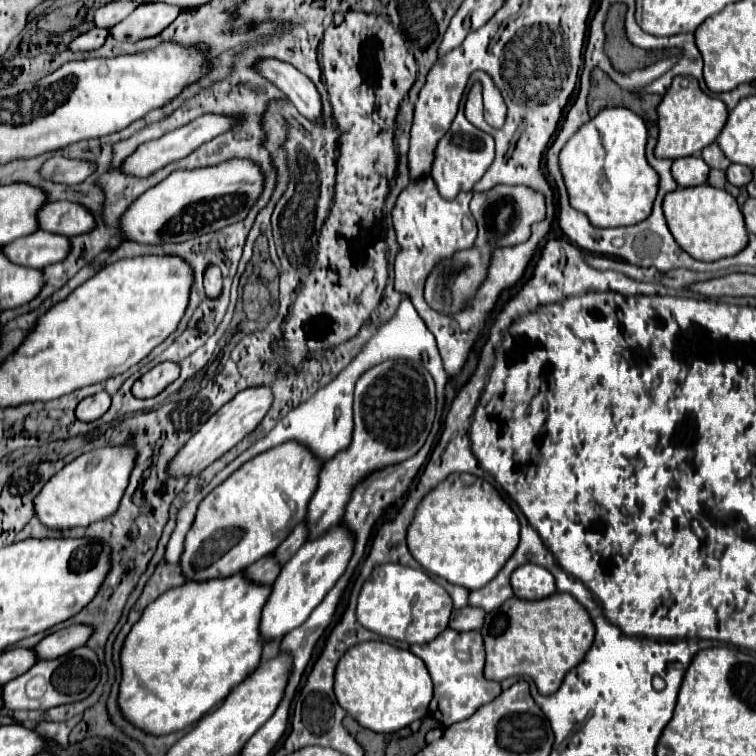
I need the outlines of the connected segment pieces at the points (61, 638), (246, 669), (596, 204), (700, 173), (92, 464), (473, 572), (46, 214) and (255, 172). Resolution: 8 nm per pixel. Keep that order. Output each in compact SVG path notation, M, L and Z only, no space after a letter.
M70 625L66 629L58 629L50 635L46 635L36 647L36 659L52 659L52 657L62 657L66 653L70 653L76 647L82 647L84 641L88 641L90 637L90 627L84 625Z
M236 575L224 581L202 581L200 585L184 583L152 601L132 625L120 649L122 681L118 707L122 717L136 729L158 737L182 731L206 715L258 667L264 645L258 633L258 621L268 593L270 587L248 585L244 577Z
M612 107L584 123L560 151L558 163L570 205L584 213L594 227L634 225L650 215L658 177L644 157L646 137L646 125L634 111Z
M698 155L680 157L680 159L674 159L672 163L672 177L680 187L692 187L692 185L706 183L708 171L710 167Z
M100 447L76 457L64 469L60 469L36 495L34 513L42 525L54 531L66 531L74 527L88 527L116 513L118 503L128 485L128 473L132 471L136 451L120 447Z
M452 473L418 503L416 515L408 525L406 541L412 557L426 571L444 577L448 583L456 583L472 591L480 589L492 577L496 577L500 565L504 565L504 561L508 561L508 557L514 553L516 541L520 541L520 523L510 505L498 495L498 491L488 481L468 473Z
M56 201L42 205L42 209L38 211L38 225L42 231L74 237L88 233L94 221L92 213L88 213L86 207L70 201Z
M232 159L232 161L226 161L226 165L202 167L192 171L174 171L162 183L150 187L136 201L132 201L132 205L122 213L120 217L122 241L138 241L144 245L164 245L164 243L182 243L196 235L218 231L226 225L242 221L248 209L252 207L252 203L258 199L260 191L262 191L262 173L248 159Z

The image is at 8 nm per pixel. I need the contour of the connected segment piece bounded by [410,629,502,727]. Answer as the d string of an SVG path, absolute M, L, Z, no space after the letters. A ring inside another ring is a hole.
M444 629L436 639L424 643L424 645L412 645L410 651L414 655L418 655L426 667L428 673L432 677L434 683L434 697L430 703L430 711L436 713L438 721L442 721L446 727L466 719L468 715L472 715L480 705L492 701L496 695L500 695L500 683L494 681L486 681L482 675L484 669L484 643L480 641L480 633L478 631L454 631L454 629ZM458 651L464 651L470 655L468 661L460 661L458 659Z

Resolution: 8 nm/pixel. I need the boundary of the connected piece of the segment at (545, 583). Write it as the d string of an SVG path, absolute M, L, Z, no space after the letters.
M534 563L520 565L512 573L510 583L512 583L512 589L514 589L516 597L530 599L530 601L544 599L544 597L548 597L556 591L552 573L544 567L540 567L540 565L534 565Z

